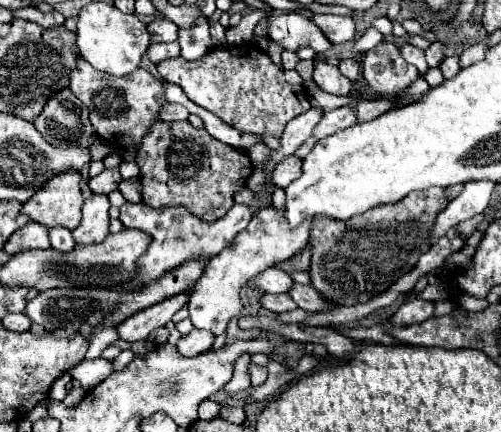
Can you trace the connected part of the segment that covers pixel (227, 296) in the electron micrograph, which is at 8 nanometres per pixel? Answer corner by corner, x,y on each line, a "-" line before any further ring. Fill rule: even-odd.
273,207
261,209
257,213
255,219
251,219
251,223
247,225
245,231
241,231
231,247
227,247
227,251
221,251
215,259
207,261
207,267
203,271
203,275
199,277
199,281
195,283
191,297
189,297
189,317
195,329
207,329
211,331
215,337
223,335
227,331
227,323
233,317
241,315
243,303
239,297
241,287
257,277
259,273
263,273
265,269
291,259
293,255
297,255
299,251
303,251
307,247
307,235
309,235
309,223
313,219
307,219
307,223
299,225
295,231
291,231
287,227
285,215
275,211

